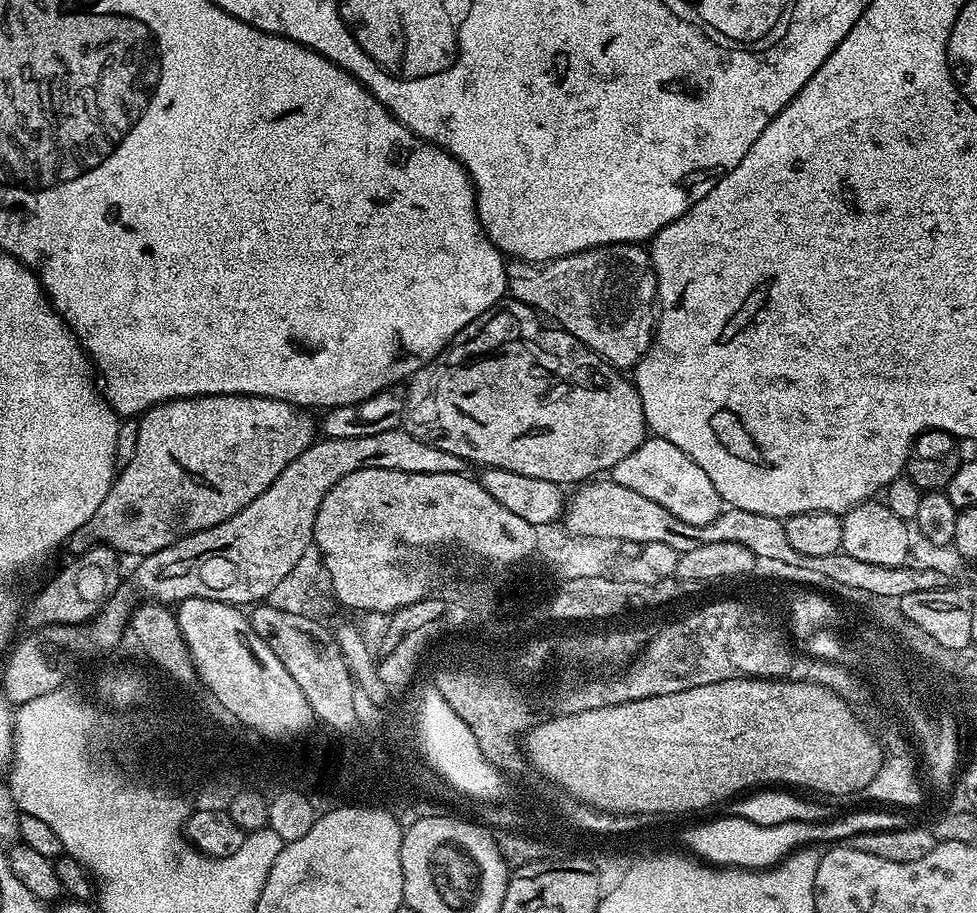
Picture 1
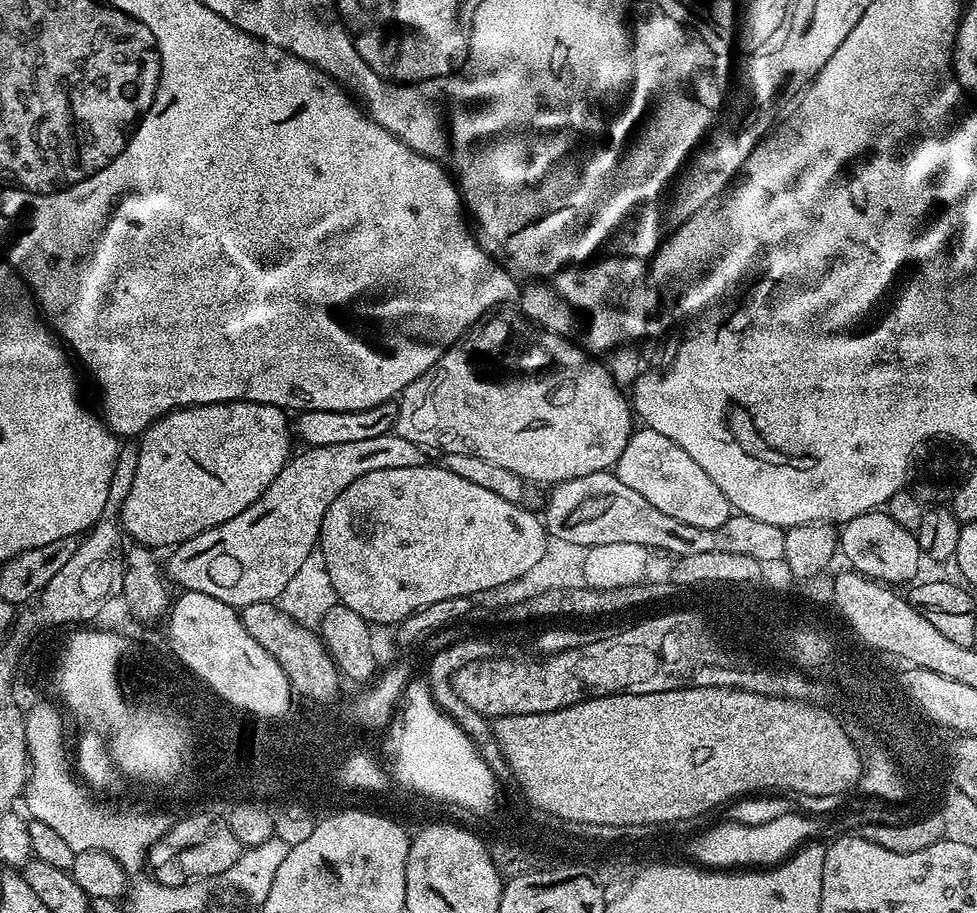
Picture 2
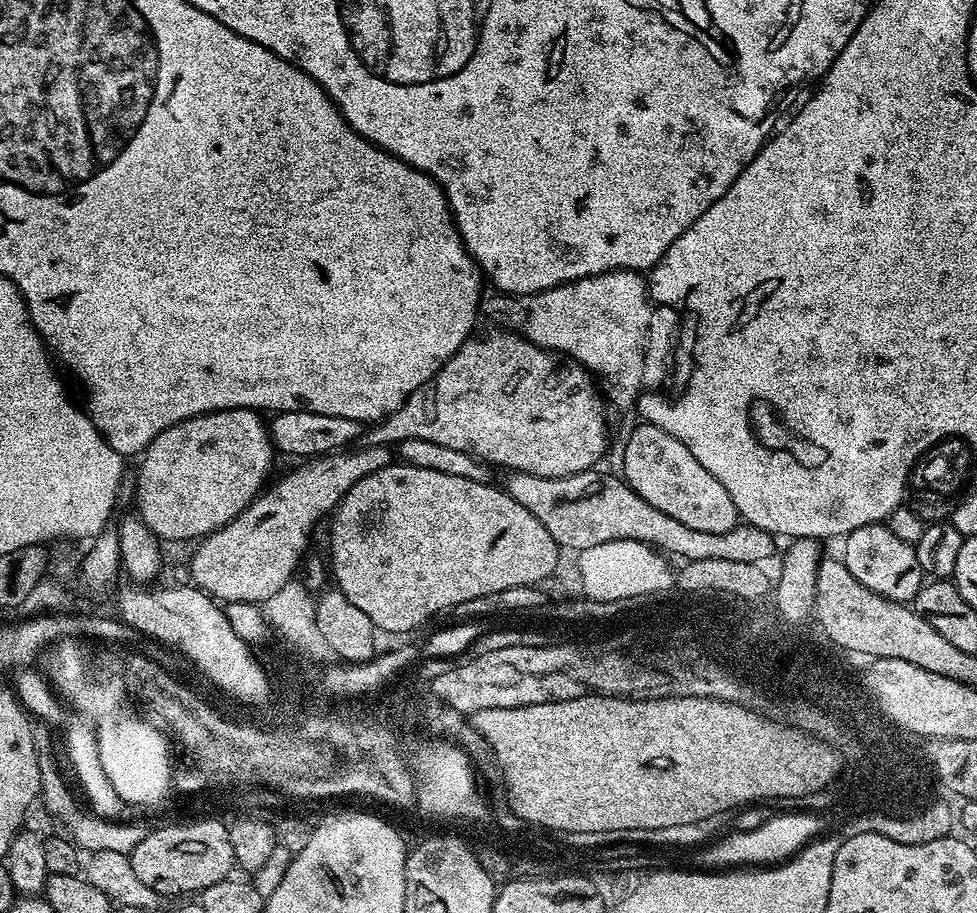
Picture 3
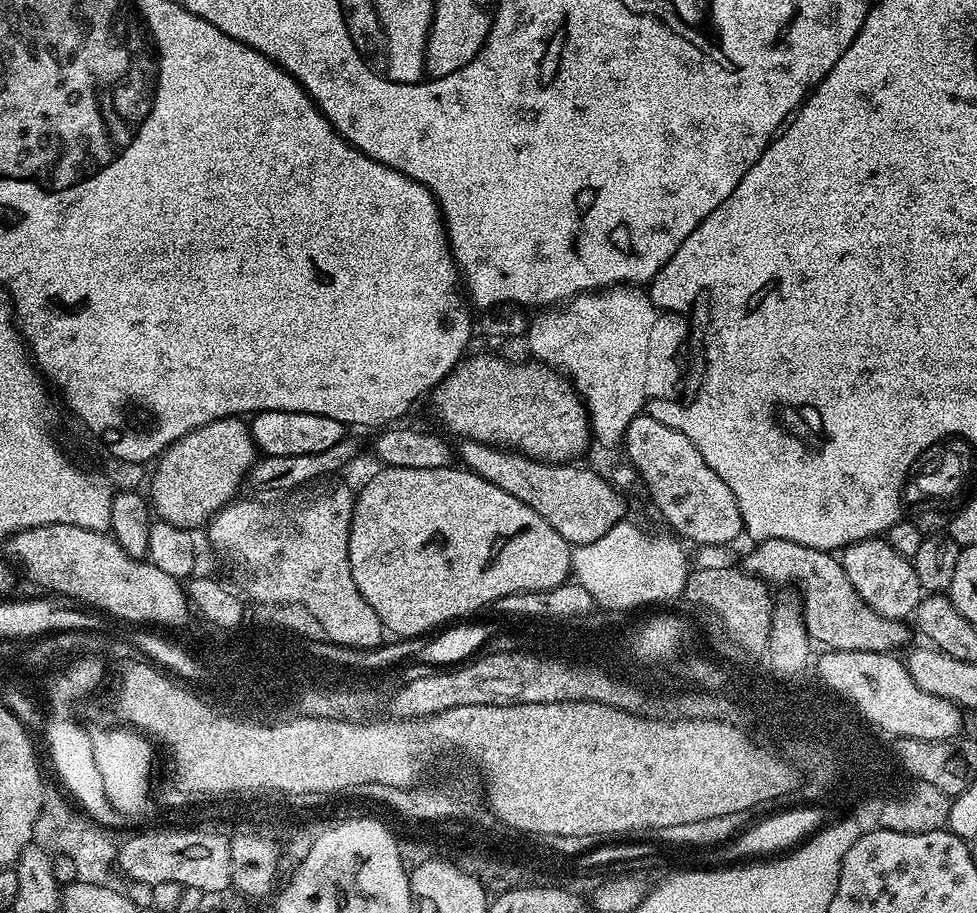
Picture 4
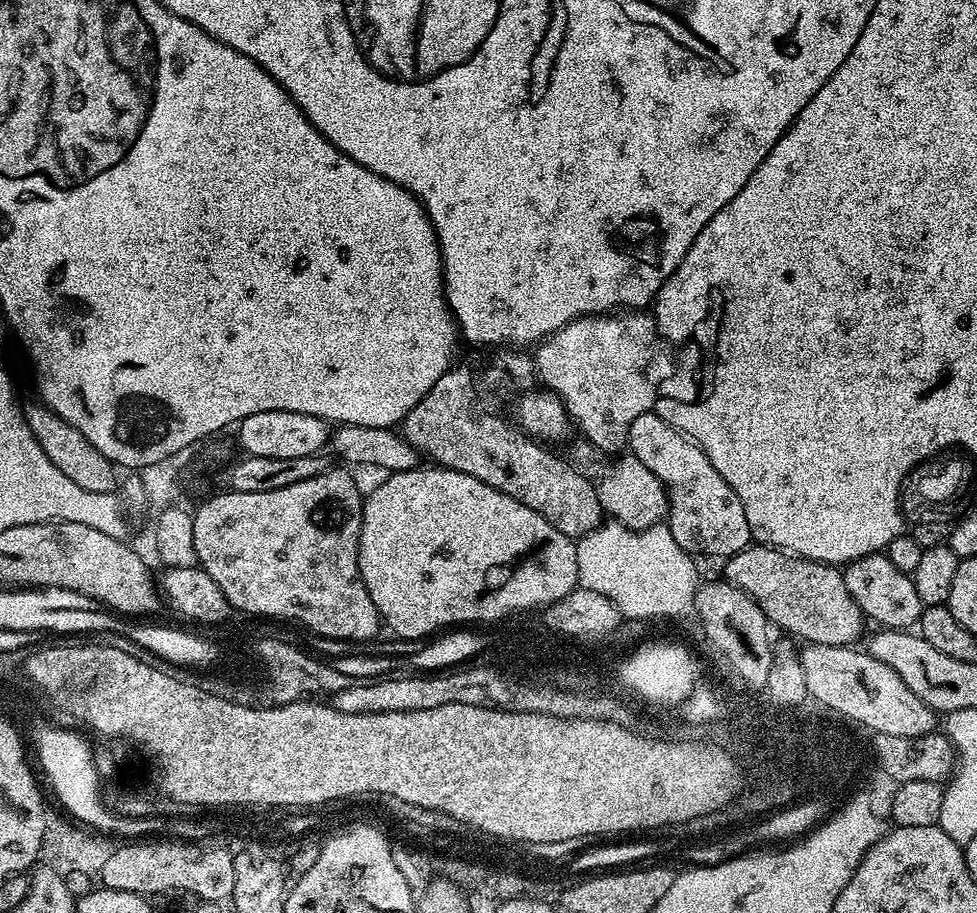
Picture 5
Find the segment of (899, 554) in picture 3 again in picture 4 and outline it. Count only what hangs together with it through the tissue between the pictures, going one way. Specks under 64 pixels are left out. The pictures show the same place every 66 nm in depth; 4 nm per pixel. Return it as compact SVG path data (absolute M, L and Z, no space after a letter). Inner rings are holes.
M873 538L849 544L843 549L839 561L846 570L846 578L850 578L850 586L858 590L862 600L875 612L891 620L907 621L926 594L918 582L915 563L909 557L898 554L887 539Z

